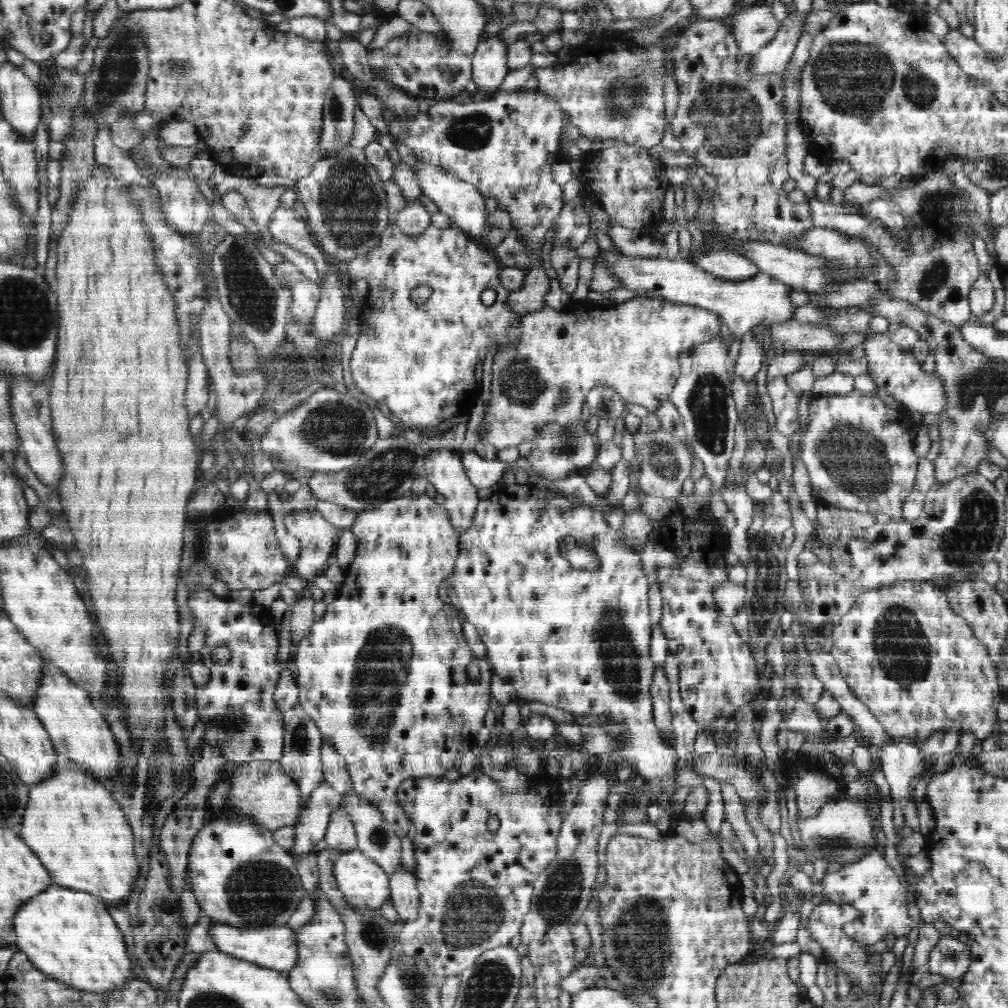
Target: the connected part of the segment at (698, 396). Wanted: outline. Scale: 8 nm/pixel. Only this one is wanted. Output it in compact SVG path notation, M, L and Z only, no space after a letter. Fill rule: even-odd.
M717 333L712 340L694 346L689 352L681 354L681 373L669 396L669 401L681 415L680 419L694 454L704 465L705 476L712 481L712 494L707 511L718 524L724 523L728 512L731 511L719 492L728 472L728 461L732 458L735 428L739 419L730 391L733 363L729 360L728 348L724 345L720 333Z

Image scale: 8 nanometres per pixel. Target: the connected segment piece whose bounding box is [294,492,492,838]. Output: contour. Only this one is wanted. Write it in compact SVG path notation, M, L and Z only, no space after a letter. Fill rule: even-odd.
M410 492L397 499L383 499L379 502L379 505L375 509L358 512L356 518L357 519L354 521L354 524L349 526L349 529L350 532L352 532L352 534L356 537L356 546L358 546L358 550L356 550L354 560L344 571L345 579L336 590L334 601L327 604L326 612L324 613L324 616L322 616L322 620L315 621L314 624L312 624L309 635L307 635L298 646L298 654L296 654L296 658L294 658L294 664L296 664L296 674L298 674L298 676L296 676L296 682L298 682L298 690L300 690L300 706L306 710L308 716L311 717L312 722L314 722L314 724L319 728L323 742L331 742L338 754L344 758L350 779L352 779L353 790L358 794L361 794L369 802L369 804L371 804L371 806L377 808L383 814L384 820L390 824L392 830L394 830L394 832L402 838L408 834L411 820L409 819L409 816L399 807L398 800L396 800L395 797L397 788L405 780L412 779L412 776L414 776L414 779L424 778L424 776L436 776L436 778L438 778L438 776L444 776L448 770L454 770L454 768L458 769L458 766L460 766L460 760L464 758L464 754L466 754L466 752L470 752L470 748L476 744L476 734L478 734L478 730L480 730L480 728L482 728L482 724L484 724L484 716L486 716L486 712L488 712L488 704L490 704L490 678L492 678L492 668L490 668L488 660L478 660L478 658L474 656L474 652L472 652L472 650L468 647L468 644L464 639L464 632L462 632L463 624L462 620L460 620L460 618L462 618L460 613L455 610L452 604L446 604L440 599L440 597L438 597L438 588L440 588L442 580L446 580L451 576L454 570L456 570L456 567L454 566L456 566L456 560L460 550L459 535L455 532L454 524L451 524L450 516L447 515L447 509L444 505L437 504L433 497L428 496L426 493L414 495L414 493ZM474 666L480 670L480 676L478 676L478 678L472 678L472 676L470 676L470 668L474 668ZM380 716L382 716L382 722L392 722L392 724L390 724L390 728L388 728L386 724L384 724L384 726L376 724L376 722L380 722Z

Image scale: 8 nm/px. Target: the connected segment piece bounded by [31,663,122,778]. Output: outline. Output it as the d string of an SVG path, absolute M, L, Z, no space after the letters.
M48 663L48 672L44 672L44 684L40 684L40 692L35 693L36 708L31 709L51 737L60 764L68 761L76 763L76 766L82 764L86 768L86 774L94 774L96 778L110 778L112 774L118 774L122 768L118 743L114 742L105 715L92 704L84 689L68 679L64 671Z

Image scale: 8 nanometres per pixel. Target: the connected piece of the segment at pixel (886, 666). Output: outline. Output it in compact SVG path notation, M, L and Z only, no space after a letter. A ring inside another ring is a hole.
M932 580L895 582L864 592L840 618L832 637L832 656L844 680L893 739L909 738L922 743L938 730L957 730L959 736L974 734L978 740L992 735L998 721L996 707L1002 702L997 666L984 642L976 638L968 622L950 608L946 592L932 586Z

